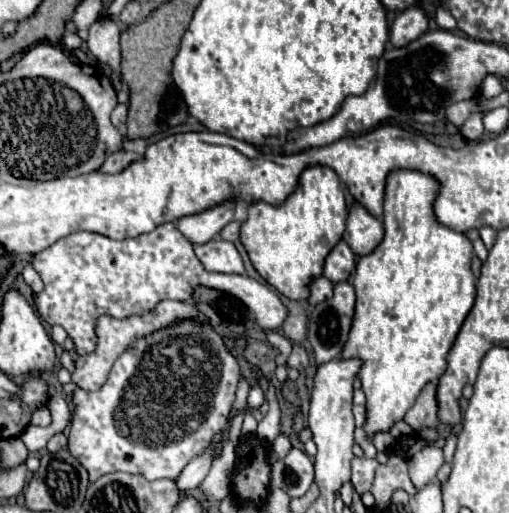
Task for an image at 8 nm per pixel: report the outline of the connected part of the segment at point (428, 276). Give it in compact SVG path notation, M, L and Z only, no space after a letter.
M395 170L387 178L385 188L385 238L367 256L357 262L353 288L357 292L357 306L349 338L341 350L341 358L361 360L359 380L367 398L367 420L363 430L373 440L379 432L389 432L395 422L403 420L407 410L417 400L425 384L437 382L447 370L447 354L475 302L475 280L471 272L473 244L465 234L441 226L433 216L433 200L439 184L415 170Z

